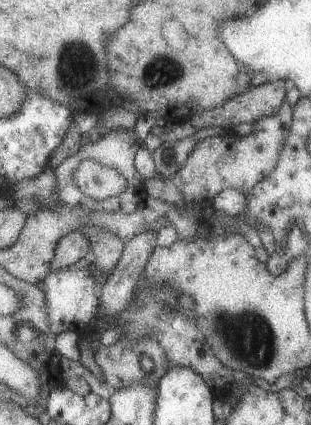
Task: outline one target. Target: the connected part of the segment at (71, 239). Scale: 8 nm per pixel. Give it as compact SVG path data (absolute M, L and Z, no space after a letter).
M78 230L61 236L61 238L55 242L55 250L50 262L50 270L56 271L60 268L75 264L79 258L84 256L87 250L89 250L89 242L85 240L85 236Z

